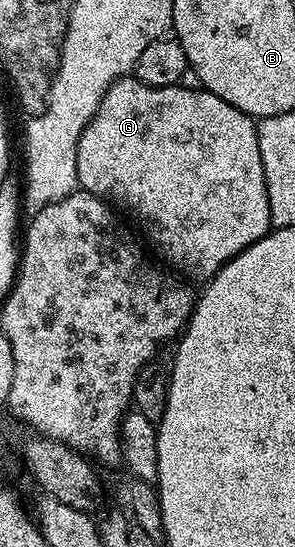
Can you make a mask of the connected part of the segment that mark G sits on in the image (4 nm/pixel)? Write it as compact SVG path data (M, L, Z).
M131 74L124 76L121 80L115 80L113 86L109 86L105 98L101 98L101 106L95 111L95 117L85 126L77 142L77 178L79 179L78 187L82 191L93 193L124 213L127 211L143 227L144 234L159 247L160 254L172 264L170 267L184 277L192 276L192 278L187 277L192 281L212 280L233 257L241 254L241 250L253 246L253 242L260 240L273 228L269 210L269 194L265 186L265 166L261 166L261 146L256 121L246 116L241 110L237 110L237 106L229 106L229 102L217 98L217 94L208 92L204 87L183 89L178 84L164 88L145 86L145 82L136 80Z

